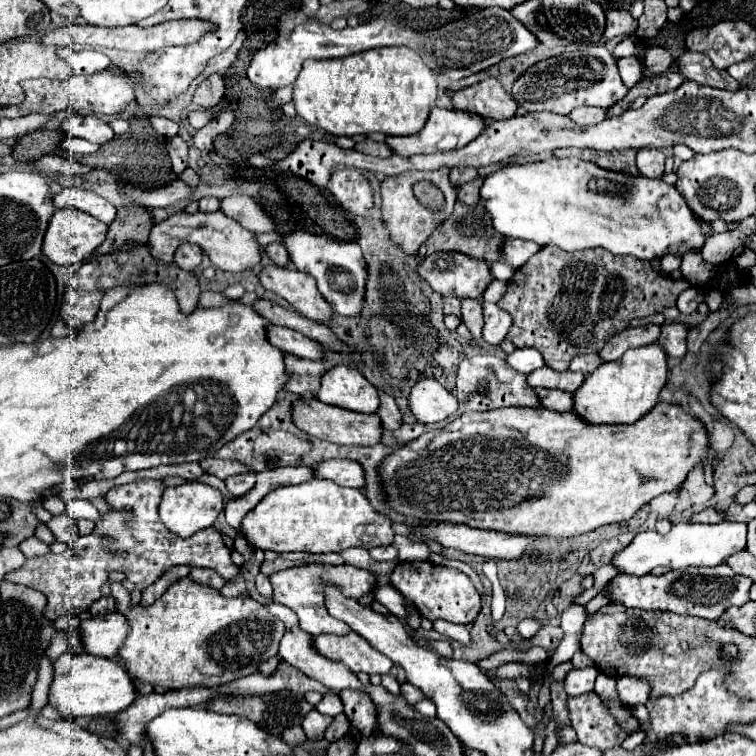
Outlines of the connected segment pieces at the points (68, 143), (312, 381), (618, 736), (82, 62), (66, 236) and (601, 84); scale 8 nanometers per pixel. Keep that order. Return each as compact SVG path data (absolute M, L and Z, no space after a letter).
M67 137L63 143L61 143L63 149L67 151L73 151L73 153L79 153L79 155L89 155L89 153L95 153L99 149L99 145L95 143L87 143L79 137Z
M285 353L285 369L289 375L289 381L285 383L285 391L291 391L295 395L315 395L321 385L321 375L327 371L323 365L323 359L311 361L301 359L291 353Z
M595 693L569 697L567 707L579 743L599 747L605 751L621 745L627 737L627 733L619 731L615 719L607 715L607 709L601 707L599 697Z
M73 51L69 53L69 59L67 59L73 67L73 73L75 75L91 75L91 73L97 73L97 71L103 71L105 67L111 65L109 57L101 51Z
M57 209L49 221L45 241L43 241L43 255L57 265L79 265L83 263L107 237L109 225L101 223L99 219L83 213L79 209Z
M585 47L531 65L513 83L511 95L529 113L549 111L557 115L569 115L573 109L583 105L595 105L607 109L627 95L627 87L619 77L615 57L605 47Z

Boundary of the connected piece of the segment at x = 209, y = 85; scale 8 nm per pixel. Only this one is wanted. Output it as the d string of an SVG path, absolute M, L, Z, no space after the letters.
M211 75L209 79L205 79L205 81L197 87L195 97L193 97L193 103L195 103L199 109L211 109L215 103L221 101L223 91L225 91L225 85L223 85L221 75Z

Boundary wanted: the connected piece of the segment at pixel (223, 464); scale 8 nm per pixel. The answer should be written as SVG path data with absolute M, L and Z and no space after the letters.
M205 459L205 461L201 461L201 467L203 467L207 473L217 475L219 479L225 479L227 475L251 471L249 467L245 467L245 465L239 463L239 461L223 461L223 459Z

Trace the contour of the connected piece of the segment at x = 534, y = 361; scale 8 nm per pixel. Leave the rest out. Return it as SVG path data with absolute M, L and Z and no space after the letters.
M523 347L523 349L515 349L507 357L507 363L511 363L511 367L521 371L523 375L529 375L531 371L543 367L545 359L543 359L543 355L535 347Z

